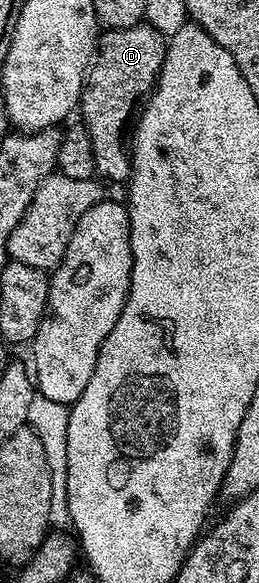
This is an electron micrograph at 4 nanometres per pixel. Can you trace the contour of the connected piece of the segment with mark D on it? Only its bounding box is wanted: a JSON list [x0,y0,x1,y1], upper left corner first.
[78,22,167,185]

